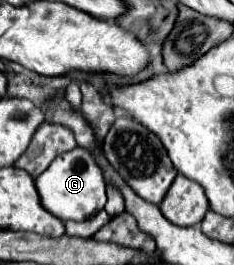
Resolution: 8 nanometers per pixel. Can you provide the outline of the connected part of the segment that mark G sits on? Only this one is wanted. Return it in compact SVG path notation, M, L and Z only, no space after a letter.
M75 147L59 155L37 179L35 179L37 193L41 197L41 205L61 221L83 221L93 217L97 211L105 207L105 179L103 171L99 169L93 153L83 147Z

